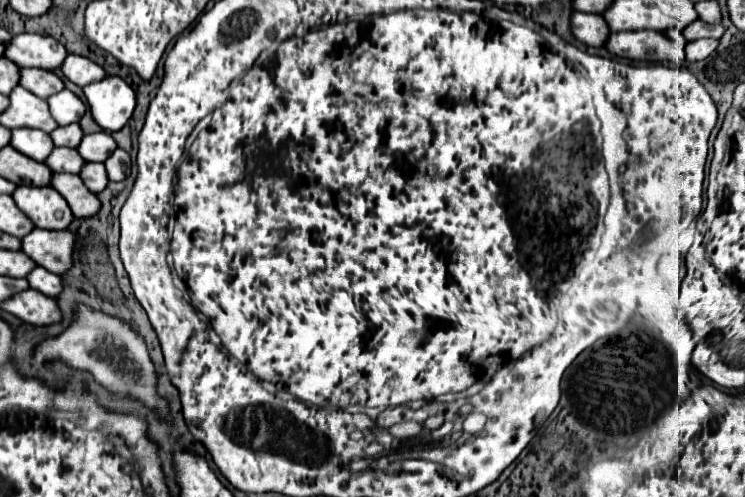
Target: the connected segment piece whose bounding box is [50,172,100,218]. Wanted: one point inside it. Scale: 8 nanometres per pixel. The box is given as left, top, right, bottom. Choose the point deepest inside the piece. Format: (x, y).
(82, 201)

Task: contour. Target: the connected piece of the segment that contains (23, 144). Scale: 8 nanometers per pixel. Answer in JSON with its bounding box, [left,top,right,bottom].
[10,128,54,162]

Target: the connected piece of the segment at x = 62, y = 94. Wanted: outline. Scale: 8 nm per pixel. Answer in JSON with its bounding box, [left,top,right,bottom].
[46,88,86,126]

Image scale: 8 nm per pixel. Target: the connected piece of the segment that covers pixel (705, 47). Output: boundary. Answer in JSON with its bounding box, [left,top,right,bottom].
[686,38,718,62]

